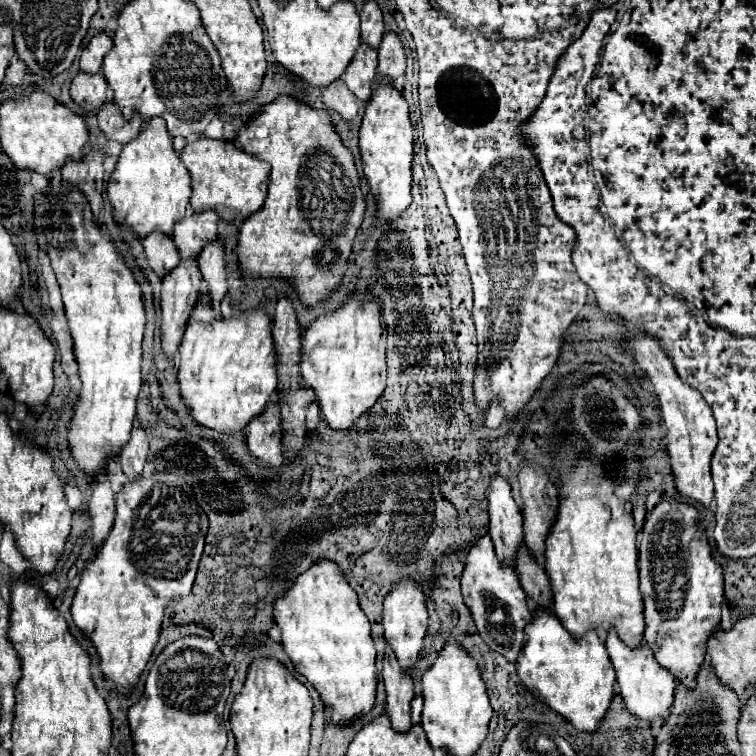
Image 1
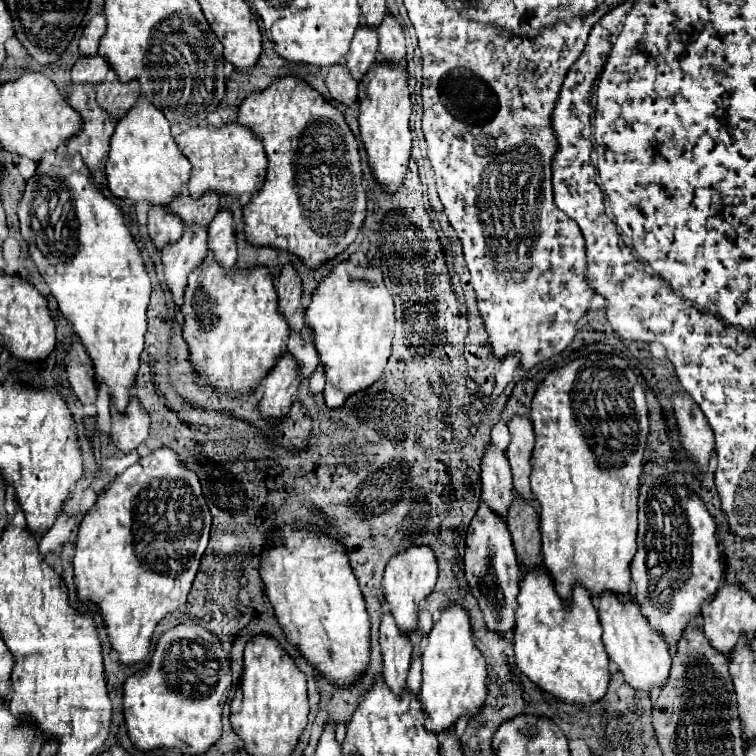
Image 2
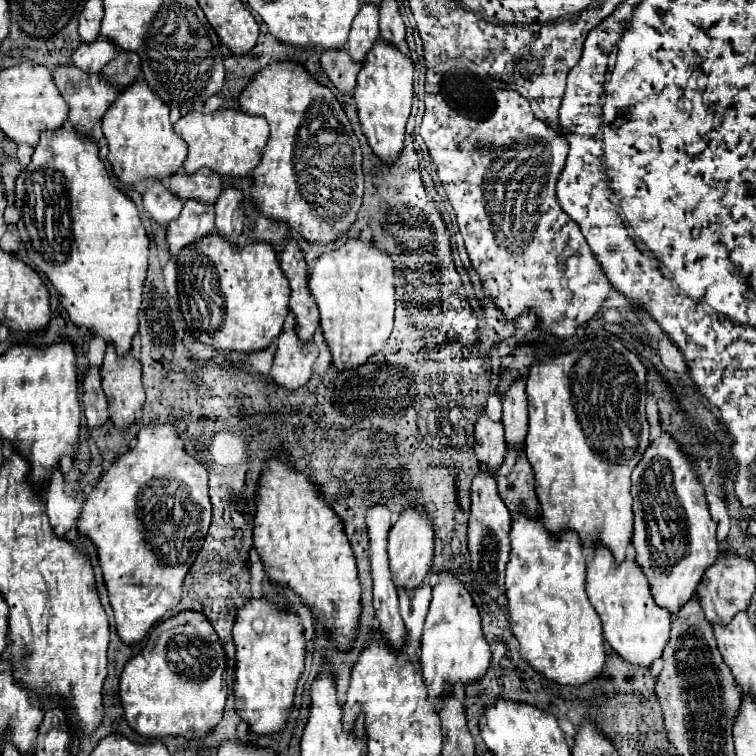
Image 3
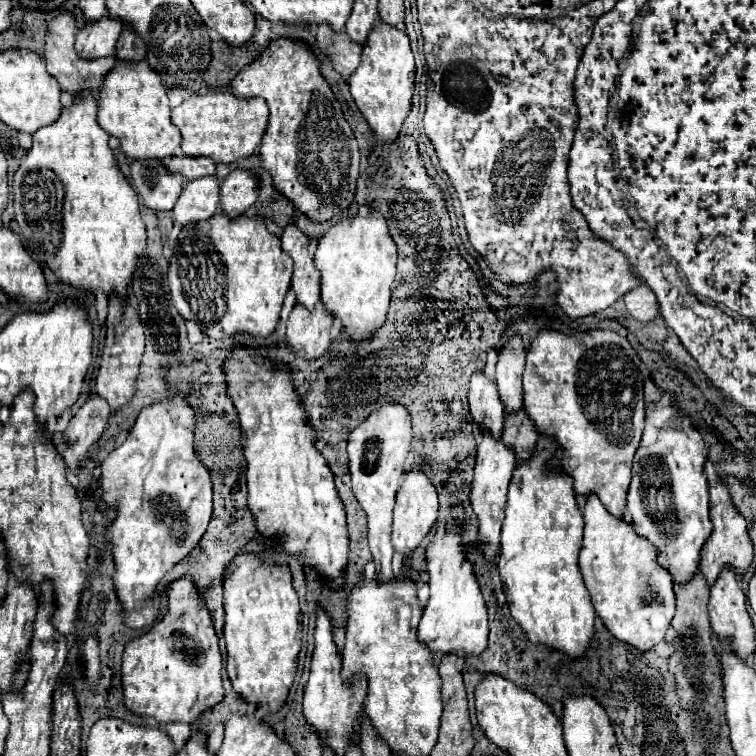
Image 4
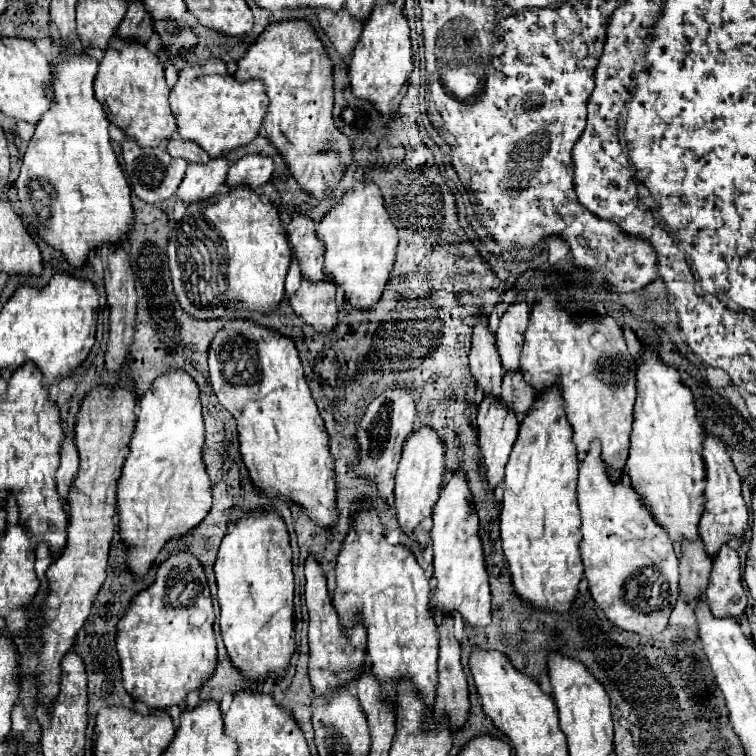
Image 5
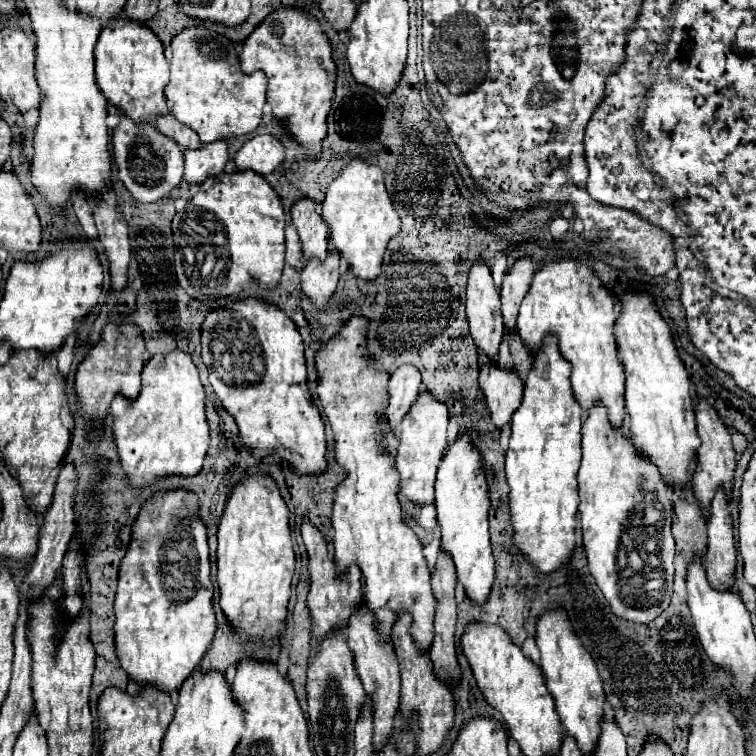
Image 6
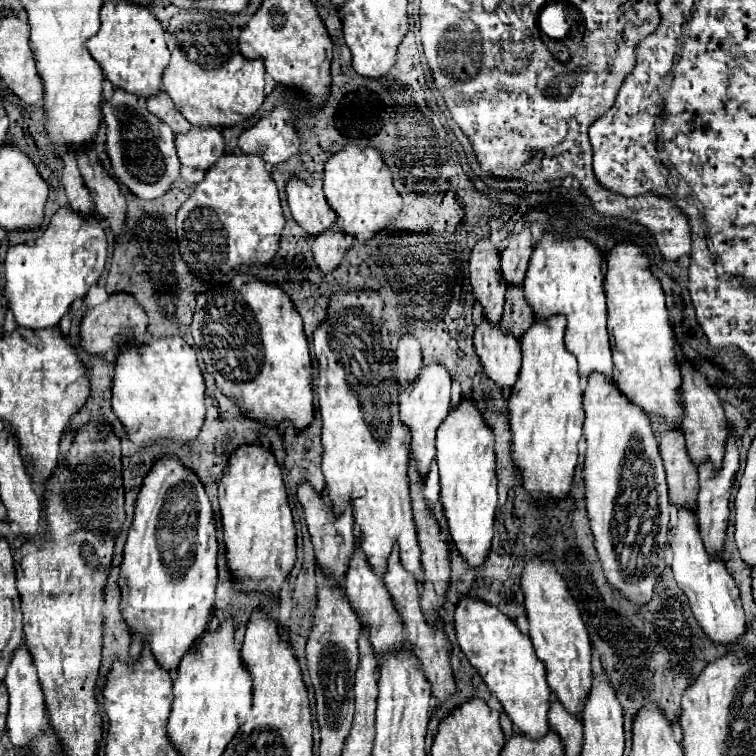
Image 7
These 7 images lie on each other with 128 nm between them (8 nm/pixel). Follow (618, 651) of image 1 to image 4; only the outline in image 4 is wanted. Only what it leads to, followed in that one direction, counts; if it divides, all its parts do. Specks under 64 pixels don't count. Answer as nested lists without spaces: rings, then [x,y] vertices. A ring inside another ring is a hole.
[[[596,494],[584,498],[582,514],[584,542],[580,550],[580,570],[596,614],[618,640],[646,652],[664,640],[674,616],[676,598],[672,574],[658,564],[656,548],[636,534],[634,524],[612,516]]]

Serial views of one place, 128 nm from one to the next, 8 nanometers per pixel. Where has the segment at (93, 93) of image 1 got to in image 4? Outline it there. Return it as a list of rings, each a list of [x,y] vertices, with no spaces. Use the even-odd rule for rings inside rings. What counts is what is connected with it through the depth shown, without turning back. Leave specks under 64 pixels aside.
[[[108,14],[100,20],[86,22],[84,28],[76,34],[76,52],[82,58],[96,58],[96,56],[114,56],[116,54],[116,40],[122,32],[124,24],[120,20],[110,18]]]

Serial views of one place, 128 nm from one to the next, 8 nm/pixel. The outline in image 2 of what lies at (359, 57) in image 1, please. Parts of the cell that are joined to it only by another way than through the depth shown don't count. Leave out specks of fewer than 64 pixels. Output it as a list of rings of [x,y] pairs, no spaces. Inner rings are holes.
[[[362,24],[356,28],[356,36],[352,38],[348,56],[346,56],[346,66],[350,74],[356,80],[362,80],[366,70],[376,62],[378,56],[378,34],[376,28],[368,28],[368,24]]]

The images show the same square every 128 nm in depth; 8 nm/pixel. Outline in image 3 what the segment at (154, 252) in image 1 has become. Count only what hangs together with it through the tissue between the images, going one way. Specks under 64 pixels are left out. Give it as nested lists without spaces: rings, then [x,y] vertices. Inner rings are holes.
[[[144,180],[142,204],[144,204],[144,210],[158,224],[168,226],[168,222],[180,214],[184,202],[176,200],[176,196],[172,196],[172,192],[168,192],[168,186],[162,180]]]

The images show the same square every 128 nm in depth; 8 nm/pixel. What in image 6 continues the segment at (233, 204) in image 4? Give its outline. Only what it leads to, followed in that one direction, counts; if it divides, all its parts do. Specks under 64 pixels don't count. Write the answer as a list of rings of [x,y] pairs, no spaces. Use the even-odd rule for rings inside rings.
[[[260,134],[242,144],[234,162],[238,170],[254,170],[262,176],[274,172],[286,156],[286,146],[272,134]]]

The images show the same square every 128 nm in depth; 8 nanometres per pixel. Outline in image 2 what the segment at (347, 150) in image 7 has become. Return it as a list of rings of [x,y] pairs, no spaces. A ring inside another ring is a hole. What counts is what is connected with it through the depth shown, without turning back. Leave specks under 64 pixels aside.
[[[338,262],[310,294],[306,322],[314,330],[314,344],[326,370],[324,398],[330,408],[342,406],[350,394],[372,386],[380,378],[392,346],[394,300],[378,266]]]

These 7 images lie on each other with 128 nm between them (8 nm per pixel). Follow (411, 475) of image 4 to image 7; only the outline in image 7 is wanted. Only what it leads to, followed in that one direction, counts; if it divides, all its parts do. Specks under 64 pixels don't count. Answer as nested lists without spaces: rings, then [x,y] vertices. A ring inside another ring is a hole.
[[[440,362],[422,366],[418,372],[418,378],[412,380],[412,384],[408,384],[408,388],[404,388],[400,392],[400,418],[412,432],[410,458],[416,460],[422,476],[428,474],[430,462],[436,456],[434,438],[436,438],[436,430],[438,430],[440,422],[448,414],[448,408],[450,408],[450,374],[448,374],[448,368]]]

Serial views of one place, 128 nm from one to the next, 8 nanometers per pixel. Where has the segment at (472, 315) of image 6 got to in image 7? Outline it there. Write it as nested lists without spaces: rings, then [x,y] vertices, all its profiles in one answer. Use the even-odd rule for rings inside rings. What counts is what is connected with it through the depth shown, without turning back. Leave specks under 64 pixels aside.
[[[484,236],[476,242],[470,256],[470,282],[476,300],[484,308],[484,316],[490,322],[498,322],[504,306],[504,276],[500,272],[500,252],[492,246],[490,238]]]

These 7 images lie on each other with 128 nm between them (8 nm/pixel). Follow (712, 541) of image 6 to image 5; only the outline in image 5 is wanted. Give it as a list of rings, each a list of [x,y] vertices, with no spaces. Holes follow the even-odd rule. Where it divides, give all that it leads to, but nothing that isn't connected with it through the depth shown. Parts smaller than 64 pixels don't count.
[[[722,546],[714,556],[706,598],[714,616],[734,616],[740,620],[746,608],[746,594],[742,588],[740,558],[730,546]]]

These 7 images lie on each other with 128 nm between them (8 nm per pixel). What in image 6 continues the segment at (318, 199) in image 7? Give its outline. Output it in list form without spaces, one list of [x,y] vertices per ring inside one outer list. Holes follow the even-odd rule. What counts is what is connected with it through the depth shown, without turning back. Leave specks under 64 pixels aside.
[[[300,198],[290,208],[292,224],[298,230],[306,258],[326,258],[328,252],[328,224],[320,216],[320,206],[314,200]]]

